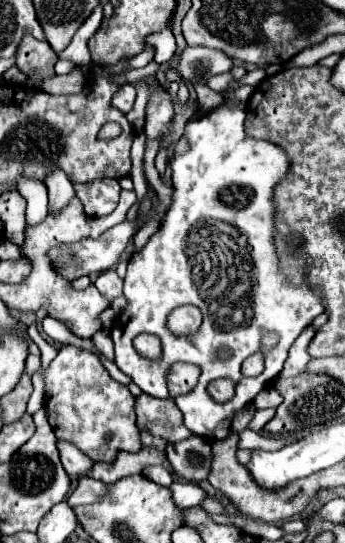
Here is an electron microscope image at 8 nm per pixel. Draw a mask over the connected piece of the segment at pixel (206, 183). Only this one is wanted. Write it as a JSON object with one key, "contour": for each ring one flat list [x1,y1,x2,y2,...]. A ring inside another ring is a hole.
{"contour":[[220,106,212,110,208,116,190,120,184,128,184,136,190,140,192,148,184,156,172,156,172,186,174,198,172,206,166,212,166,222,162,228,148,240,148,244,138,252,132,254,128,262,128,272,124,278,124,296,128,298,128,308,112,326,112,340,116,348,116,366,132,378,146,394,154,398,170,398,168,390,168,370,176,362,188,362,200,366,202,374,194,388,194,394,180,394,174,398,178,408,184,414,186,428,196,436,206,436,214,440,224,440,230,434,232,418,238,410,250,404,256,394,270,384,272,378,278,376,282,370,288,350,300,332,312,324,312,320,324,312,324,296,320,286,312,286,310,282,294,284,280,268,280,258,274,246,274,186,282,182,290,170,290,158,282,150,282,146,268,142,268,140,254,140,248,138,244,132,244,118,246,108,236,106],[180,304,194,304,202,310,204,322,200,330,190,338,180,338,168,332,166,316],[276,332,278,344,268,352,262,350,262,334],[138,334,154,334,162,340,164,356,160,362,150,362,138,356,132,346,132,340],[256,354,264,354,264,372,258,378,244,378,240,372,242,362],[218,378,228,378,236,384,234,398,228,402,216,402,208,394,208,384]]}

